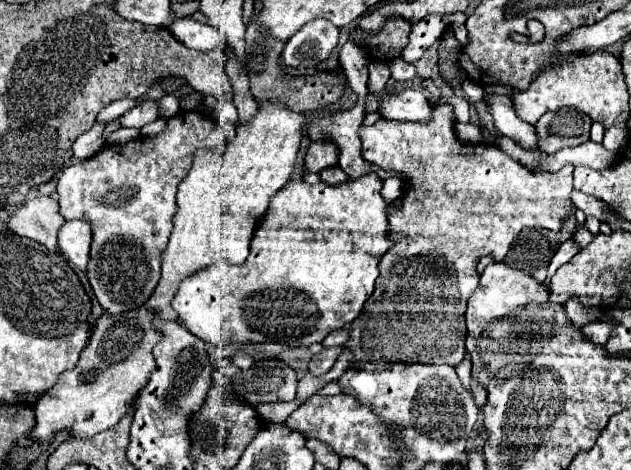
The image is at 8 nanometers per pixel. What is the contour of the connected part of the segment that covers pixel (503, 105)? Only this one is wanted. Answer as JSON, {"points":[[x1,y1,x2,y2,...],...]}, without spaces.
{"points":[[485,96,485,102,491,106,491,114,495,118,495,126,503,136,509,136,525,150,541,150,539,148,539,136,533,124,521,120,515,112,513,100,509,96]]}

